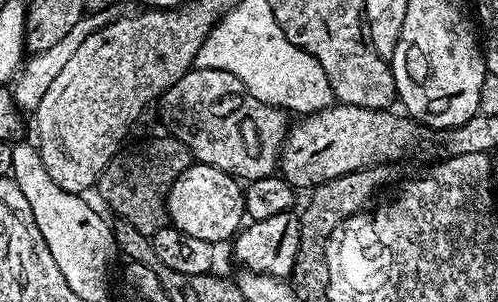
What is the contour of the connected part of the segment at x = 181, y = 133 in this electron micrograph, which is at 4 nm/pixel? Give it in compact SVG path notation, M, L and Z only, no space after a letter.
M192 68L187 74L180 76L180 80L172 84L172 88L164 91L156 109L162 113L162 122L170 129L167 131L173 138L180 140L180 144L187 146L194 162L220 168L239 180L267 178L279 169L288 129L287 115L277 106L269 106L256 100L256 96L252 96L252 92L248 92L248 88L244 88L244 84L236 80L232 72Z

